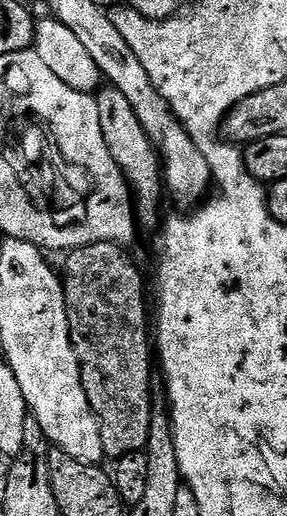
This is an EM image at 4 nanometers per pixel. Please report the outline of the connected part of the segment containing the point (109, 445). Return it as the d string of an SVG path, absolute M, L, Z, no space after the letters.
M97 243L72 250L66 256L61 267L61 278L63 280L63 292L65 293L65 305L67 306L67 316L69 317L69 333L77 353L77 361L81 369L81 385L85 389L85 397L89 397L89 405L99 422L101 429L101 445L104 456L108 460L115 460L117 457L125 457L125 453L144 450L149 437L149 421L151 420L151 367L153 371L153 339L149 334L149 299L143 296L143 275L135 268L135 263L126 255L124 248L117 243Z

